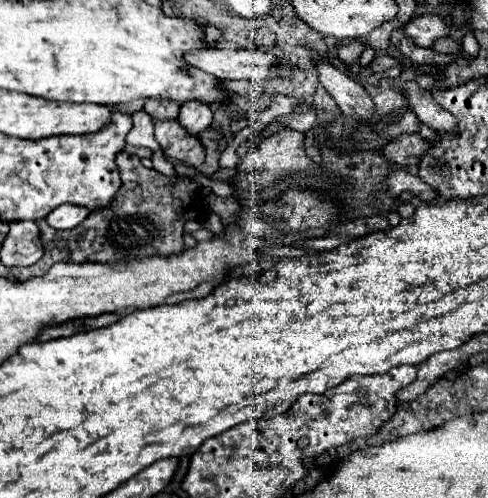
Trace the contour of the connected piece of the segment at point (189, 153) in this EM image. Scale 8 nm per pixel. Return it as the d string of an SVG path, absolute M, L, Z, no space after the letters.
M178 119L156 121L156 141L162 151L186 165L198 167L204 161L204 147L192 137Z

